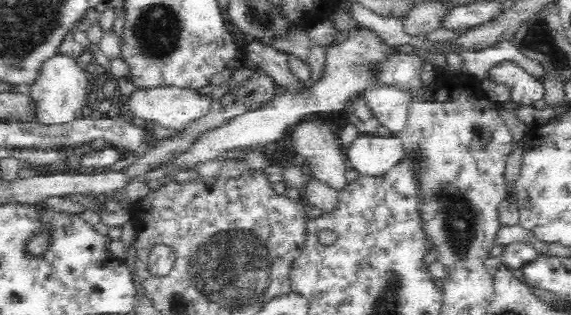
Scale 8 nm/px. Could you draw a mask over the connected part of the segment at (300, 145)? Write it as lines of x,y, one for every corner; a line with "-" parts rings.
300,121
292,134
292,140
294,151
304,159
309,177
327,183
329,187
334,187
337,190
343,189
347,185
345,173
350,167
347,156
338,142
338,137
329,127
318,122

